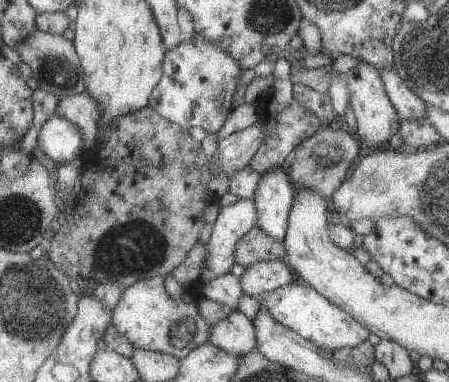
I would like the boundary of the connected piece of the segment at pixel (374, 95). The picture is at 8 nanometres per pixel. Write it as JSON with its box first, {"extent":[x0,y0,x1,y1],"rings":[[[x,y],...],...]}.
{"extent":[343,61,400,148],"rings":[[[359,61],[356,67],[345,73],[343,77],[349,89],[349,107],[355,115],[357,125],[354,135],[370,147],[385,148],[390,137],[397,132],[400,119],[384,91],[378,69]]]}

